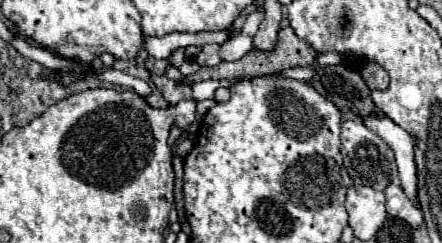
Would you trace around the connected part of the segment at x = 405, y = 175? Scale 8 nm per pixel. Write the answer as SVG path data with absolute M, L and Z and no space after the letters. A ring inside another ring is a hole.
M380 113L362 117L362 123L370 131L374 131L378 137L382 137L388 143L388 147L394 151L400 185L402 185L404 193L408 195L408 199L418 207L418 199L416 199L418 177L416 177L416 163L414 163L414 141L412 141L410 133L406 133L392 119L388 119L386 115L380 115Z

